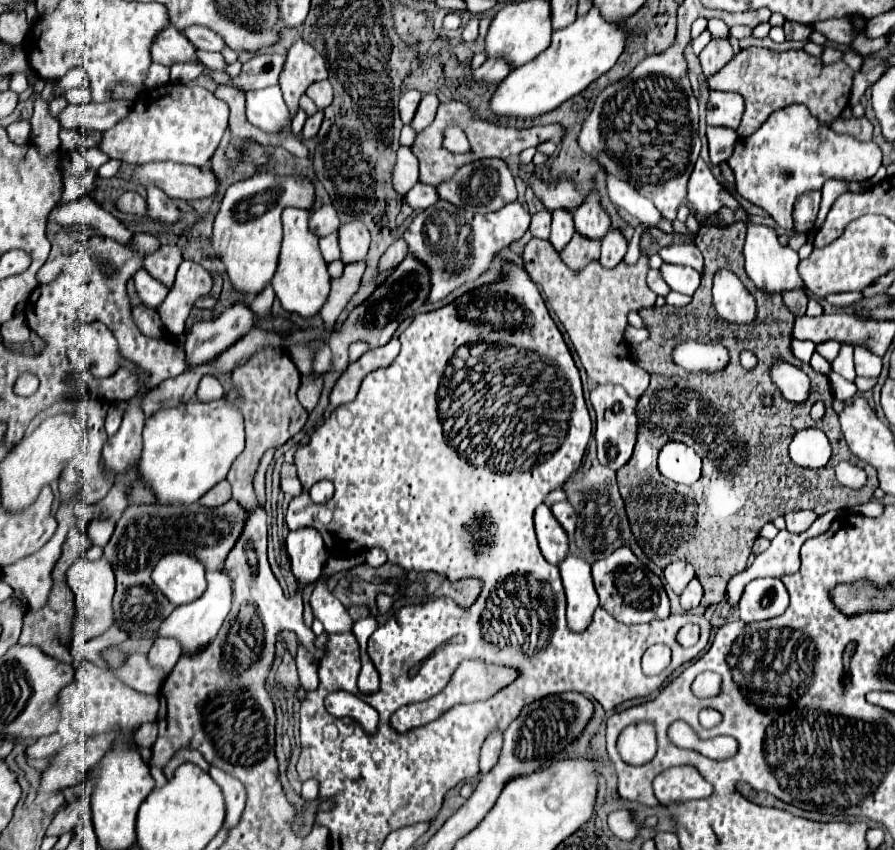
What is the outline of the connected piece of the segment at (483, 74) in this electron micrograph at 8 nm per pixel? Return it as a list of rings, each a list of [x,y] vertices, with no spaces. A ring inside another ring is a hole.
[[[488,59],[480,69],[474,71],[474,79],[484,81],[484,83],[500,83],[508,77],[510,73],[510,65],[506,65],[506,61],[502,59]]]

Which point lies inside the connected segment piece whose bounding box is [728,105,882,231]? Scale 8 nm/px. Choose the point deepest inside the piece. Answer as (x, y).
(791, 154)

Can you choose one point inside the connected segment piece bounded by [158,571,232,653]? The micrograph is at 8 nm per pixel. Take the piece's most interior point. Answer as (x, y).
(195, 624)

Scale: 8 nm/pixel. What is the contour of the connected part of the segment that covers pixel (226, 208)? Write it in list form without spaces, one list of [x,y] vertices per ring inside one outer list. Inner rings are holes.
[[[256,171],[252,177],[232,183],[220,203],[214,219],[212,245],[222,259],[226,273],[240,293],[256,295],[270,283],[282,243],[280,215],[286,207],[298,207],[312,211],[314,187],[300,175],[278,175],[274,171]]]

